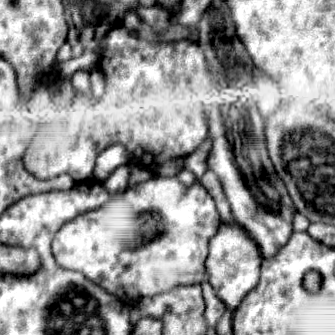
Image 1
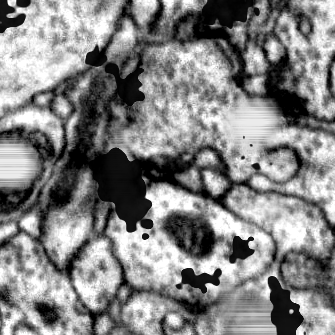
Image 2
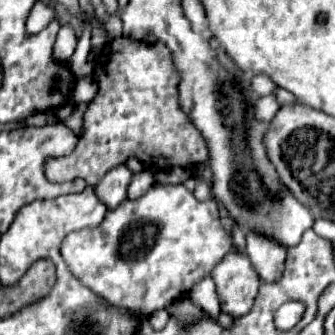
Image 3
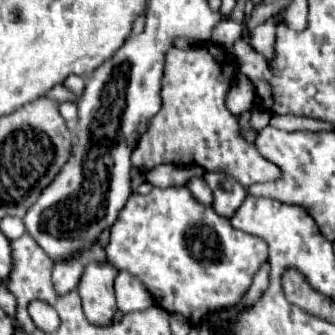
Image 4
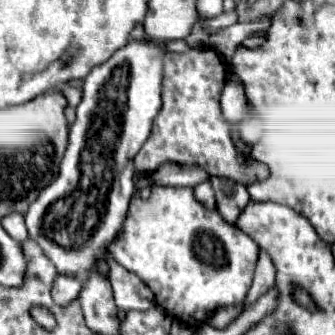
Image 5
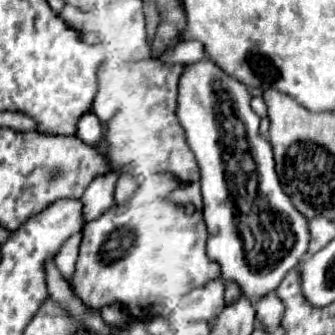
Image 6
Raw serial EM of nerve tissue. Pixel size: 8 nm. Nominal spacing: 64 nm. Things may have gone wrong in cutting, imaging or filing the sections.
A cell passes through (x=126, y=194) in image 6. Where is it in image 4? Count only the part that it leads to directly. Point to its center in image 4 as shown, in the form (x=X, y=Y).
(x=204, y=196)

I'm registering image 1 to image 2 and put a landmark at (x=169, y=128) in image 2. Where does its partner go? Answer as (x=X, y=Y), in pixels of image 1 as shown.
(x=156, y=125)

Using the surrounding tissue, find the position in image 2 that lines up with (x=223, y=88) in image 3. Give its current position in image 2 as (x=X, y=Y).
(x=111, y=88)

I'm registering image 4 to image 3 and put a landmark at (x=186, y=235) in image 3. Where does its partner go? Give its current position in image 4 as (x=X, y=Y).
(x=148, y=235)

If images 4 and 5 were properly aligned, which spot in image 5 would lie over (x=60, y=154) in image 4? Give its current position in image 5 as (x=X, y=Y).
(x=60, y=154)

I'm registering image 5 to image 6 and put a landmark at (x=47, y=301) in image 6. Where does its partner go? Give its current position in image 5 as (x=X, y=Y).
(x=285, y=310)

